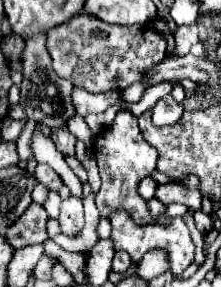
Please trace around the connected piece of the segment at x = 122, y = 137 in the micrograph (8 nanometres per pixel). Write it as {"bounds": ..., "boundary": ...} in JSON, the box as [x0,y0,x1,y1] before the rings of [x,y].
{"bounds":[92,110,158,224],"boundary":[[[122,110],[116,114],[114,122],[96,136],[94,146],[92,146],[94,158],[98,162],[100,168],[100,178],[102,178],[102,186],[96,194],[96,206],[102,218],[108,218],[108,214],[124,208],[132,220],[136,220],[136,224],[148,224],[154,218],[148,212],[146,200],[138,196],[136,188],[138,182],[144,176],[150,176],[152,170],[156,170],[156,160],[158,160],[158,152],[142,138],[142,132],[136,124],[136,116],[130,110]]]}

